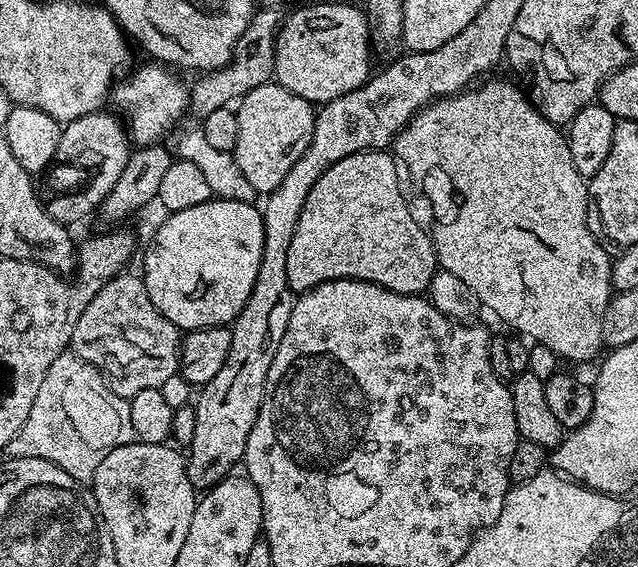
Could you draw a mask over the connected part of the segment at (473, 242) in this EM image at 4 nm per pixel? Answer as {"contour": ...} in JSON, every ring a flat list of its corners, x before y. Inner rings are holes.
{"contour":[[487,79,482,82,482,85,484,84,483,89,479,89,480,87,472,87,462,93,441,97,432,101,430,105,426,105,424,109,419,110,412,121,408,123,407,126,395,137,393,142,394,156,397,158,398,164,405,170,406,176,408,173,408,175,419,184,419,189,423,192,424,199,431,204,431,225,429,224,429,232,431,235,431,241,435,245,435,259,438,268,444,269,445,271,453,271,453,275,460,277,473,291,473,295,477,295,480,306,482,306,486,312,488,309,493,316,500,317,509,328,516,329,519,333,524,333,524,335,519,335,522,335,524,338,532,337,530,340,534,342,534,344,549,347,549,351,553,351,555,356,562,359,564,362,591,361,595,356,597,356,596,358,600,356,599,348,604,348,605,345,605,318,607,315,607,305,611,302,613,296,613,290,611,287,611,262,613,257,610,252,607,254,606,251,603,250,603,248,605,248,604,242,593,235,593,231,587,222,588,182,579,174,577,167,573,167,573,155,569,155,569,143,567,142,564,130,560,128,560,126,552,123,549,119,545,119,545,115,539,112,536,102,532,100,532,98,530,101,530,99,527,98,513,82,491,80,492,79]]}

